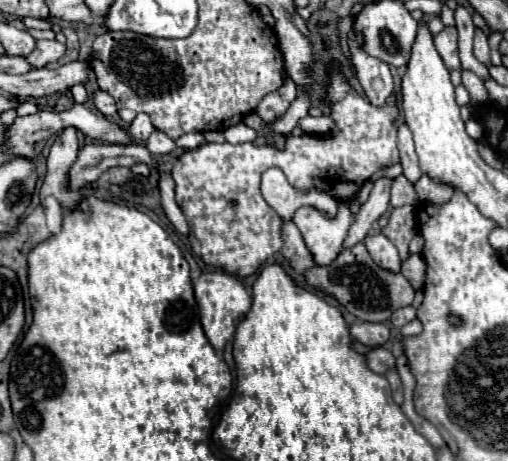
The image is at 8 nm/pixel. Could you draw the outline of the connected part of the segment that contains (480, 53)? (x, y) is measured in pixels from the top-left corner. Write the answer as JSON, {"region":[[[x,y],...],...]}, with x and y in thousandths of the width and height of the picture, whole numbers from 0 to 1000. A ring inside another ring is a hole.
{"region":[[[935,61],[935,126],[951,139],[967,139],[963,130],[963,95],[959,95],[959,78],[947,69],[947,61]]]}

